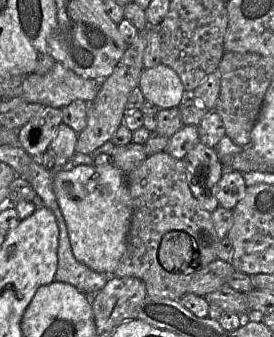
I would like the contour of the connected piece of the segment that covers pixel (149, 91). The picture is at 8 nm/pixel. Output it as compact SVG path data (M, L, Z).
M164 64L144 69L139 87L145 100L161 109L178 107L189 96L178 74Z

